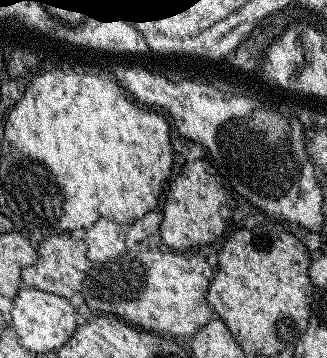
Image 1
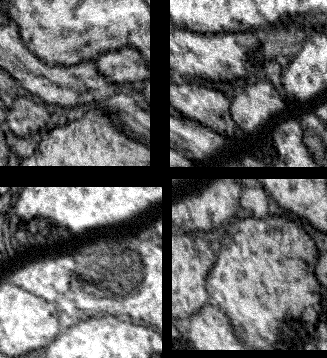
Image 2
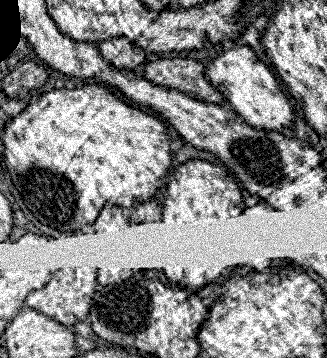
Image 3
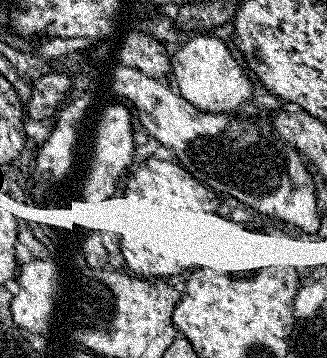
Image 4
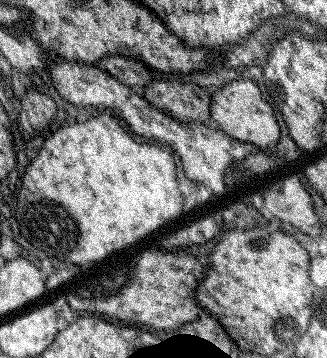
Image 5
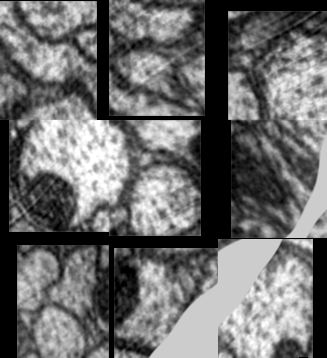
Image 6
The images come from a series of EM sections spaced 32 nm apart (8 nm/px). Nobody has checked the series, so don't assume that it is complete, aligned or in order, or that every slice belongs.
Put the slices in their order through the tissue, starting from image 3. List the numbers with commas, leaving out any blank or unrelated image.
3, 2, 6, 5, 1, 4

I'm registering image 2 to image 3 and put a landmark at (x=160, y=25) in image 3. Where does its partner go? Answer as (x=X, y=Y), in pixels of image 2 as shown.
(x=184, y=45)

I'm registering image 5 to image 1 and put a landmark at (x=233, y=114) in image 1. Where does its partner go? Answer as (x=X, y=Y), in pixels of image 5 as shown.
(x=234, y=157)

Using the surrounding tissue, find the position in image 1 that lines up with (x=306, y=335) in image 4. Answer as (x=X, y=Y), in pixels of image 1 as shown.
(x=325, y=303)

